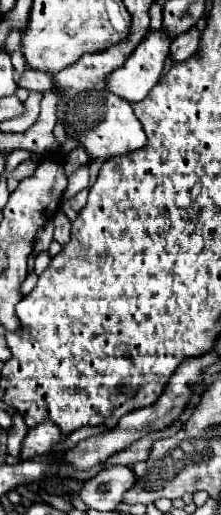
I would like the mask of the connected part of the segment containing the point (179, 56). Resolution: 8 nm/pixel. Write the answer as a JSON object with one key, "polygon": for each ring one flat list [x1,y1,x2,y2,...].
{"polygon":[[191,28,185,34,179,34,177,38,173,38,171,42,171,60,173,62,183,62,187,58,191,58,199,46,199,30]]}

